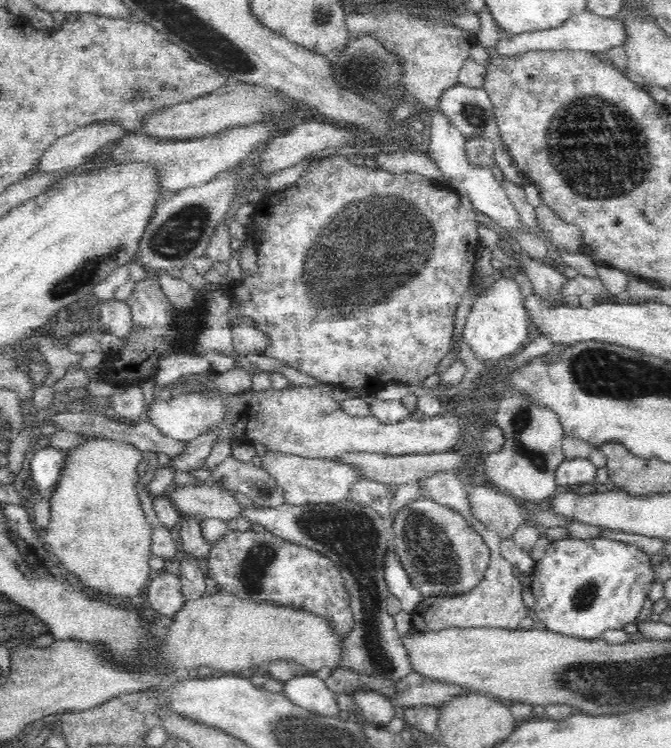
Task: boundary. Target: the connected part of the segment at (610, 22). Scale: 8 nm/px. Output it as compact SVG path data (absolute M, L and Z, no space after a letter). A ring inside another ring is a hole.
M586 10L568 18L562 26L550 28L550 30L538 30L536 32L525 32L524 34L503 32L494 52L495 56L500 58L514 58L535 51L559 52L564 50L578 50L604 55L608 50L616 46L622 46L624 39L625 30L618 19L600 16Z

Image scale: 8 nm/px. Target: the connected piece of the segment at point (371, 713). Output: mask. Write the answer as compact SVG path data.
M352 689L346 692L353 698L354 706L358 706L366 723L386 727L394 718L394 705L388 696L378 689Z

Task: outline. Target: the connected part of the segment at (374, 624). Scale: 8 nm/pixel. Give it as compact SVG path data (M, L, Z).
M348 499L336 504L308 503L302 506L290 503L277 507L241 504L239 509L239 514L250 523L257 522L275 536L316 549L338 565L338 571L348 585L348 593L352 595L350 606L355 618L354 628L342 644L344 658L340 666L354 669L364 677L373 676L396 683L413 672L406 649L394 627L394 618L387 611L390 594L383 577L383 560L386 549L394 540L395 531L373 508Z

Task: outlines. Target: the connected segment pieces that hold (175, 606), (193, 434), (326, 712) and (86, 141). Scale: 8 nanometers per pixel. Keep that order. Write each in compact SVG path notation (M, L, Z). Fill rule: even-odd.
M163 571L148 586L149 607L162 616L171 617L185 603L182 581L177 575Z
M186 393L178 397L171 397L164 400L157 395L150 403L145 404L145 418L153 424L164 436L190 442L198 438L205 430L211 428L213 424L219 423L224 416L223 404L217 398L207 398L204 395Z
M301 675L282 683L281 693L296 706L327 717L336 717L340 711L335 692L318 677Z
M92 124L78 128L76 132L58 138L38 158L34 172L52 174L64 168L72 168L88 162L98 150L124 136L123 130L115 124Z

